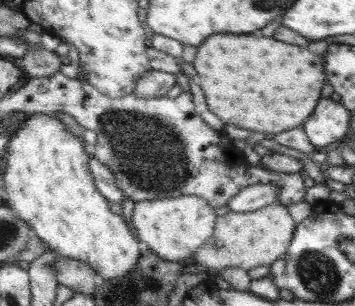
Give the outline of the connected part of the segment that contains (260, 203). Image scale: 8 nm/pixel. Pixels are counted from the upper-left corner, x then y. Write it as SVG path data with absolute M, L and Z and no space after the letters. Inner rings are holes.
M266 183L250 185L229 200L228 207L233 212L255 211L273 203L279 203L279 184Z

